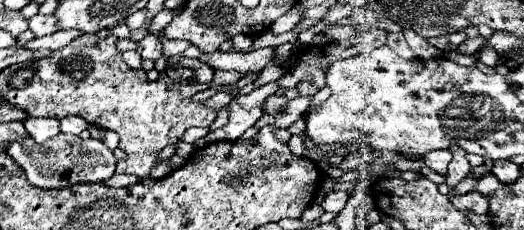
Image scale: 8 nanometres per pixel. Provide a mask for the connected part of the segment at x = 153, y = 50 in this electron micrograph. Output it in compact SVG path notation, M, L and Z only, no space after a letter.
M146 34L140 42L138 42L138 54L144 60L158 60L162 56L162 42L154 36L154 34Z

